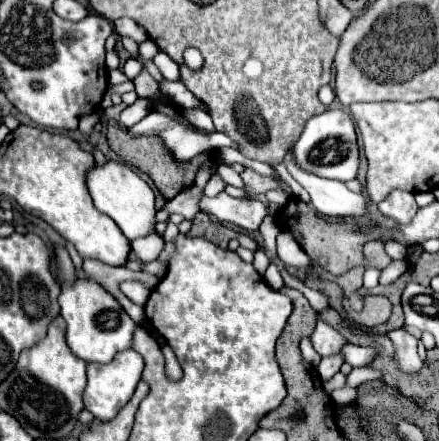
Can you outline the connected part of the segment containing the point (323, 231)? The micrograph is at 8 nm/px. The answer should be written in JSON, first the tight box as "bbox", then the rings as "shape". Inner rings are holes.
{"bbox":[277,197,379,275],"shape":[[[297,197],[289,199],[281,211],[277,211],[277,227],[285,233],[291,233],[297,243],[303,247],[303,251],[315,261],[319,261],[321,267],[325,267],[331,275],[343,275],[349,269],[363,265],[363,245],[371,239],[377,239],[379,233],[359,233],[355,231],[355,227],[351,223],[329,223],[325,219],[321,219],[307,203],[299,201]]]}

